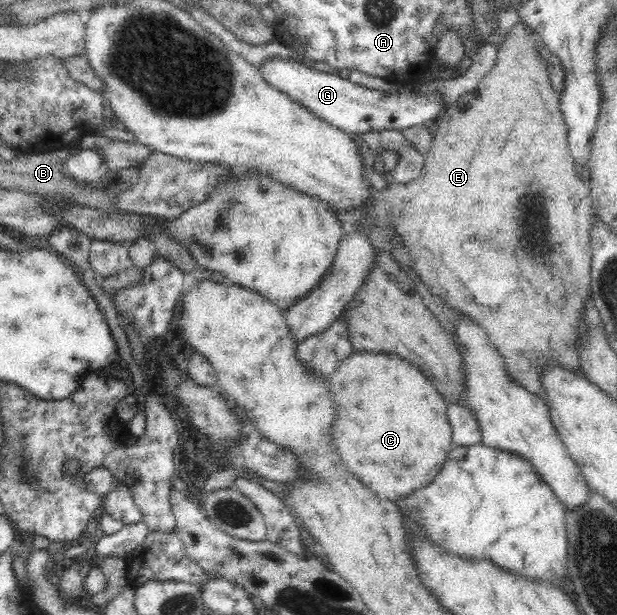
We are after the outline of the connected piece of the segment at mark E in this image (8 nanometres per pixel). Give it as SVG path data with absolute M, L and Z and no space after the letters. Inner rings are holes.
M519 18L519 22L515 22L511 28L509 28L508 32L505 32L505 36L501 38L501 42L497 46L497 54L495 64L493 64L493 68L481 79L481 82L477 85L477 88L467 93L463 98L459 99L454 105L447 106L448 109L446 113L437 120L436 126L432 129L433 134L433 143L431 146L431 150L427 154L427 158L425 158L425 165L423 168L423 172L421 175L413 182L409 182L408 184L400 184L395 183L393 185L389 185L385 190L385 194L383 194L383 198L381 198L381 191L373 192L370 196L373 196L373 200L371 200L371 205L369 206L369 210L367 210L367 220L366 220L366 230L368 230L368 241L371 244L371 247L376 251L387 251L389 252L389 246L391 246L391 239L393 236L401 236L403 239L403 244L409 248L410 255L413 258L414 267L417 269L417 274L419 278L423 281L423 284L426 284L431 289L433 296L439 296L439 300L445 304L445 306L454 312L460 312L460 314L464 314L464 316L470 316L473 320L477 321L481 328L486 330L488 334L489 340L491 344L497 349L497 352L503 357L503 360L506 364L506 371L513 380L516 380L519 384L523 385L523 388L526 388L529 392L540 396L542 399L545 398L545 391L543 391L543 387L541 386L541 381L539 381L539 370L542 370L541 360L548 360L550 363L555 363L558 366L563 368L571 368L574 372L580 372L581 367L579 367L579 357L577 357L577 340L579 340L579 336L581 336L581 312L583 312L583 304L585 304L585 300L590 298L590 256L591 251L589 248L589 228L592 226L592 218L594 216L594 201L590 192L590 188L585 186L583 182L580 180L578 176L578 172L576 171L576 167L574 166L574 160L572 159L572 155L569 150L568 143L568 125L564 121L564 116L562 110L560 109L560 93L558 93L553 87L549 76L548 71L548 62L541 56L540 50L538 50L538 44L541 43L538 34L536 34L535 30L532 30L530 26L527 26L524 21Z

